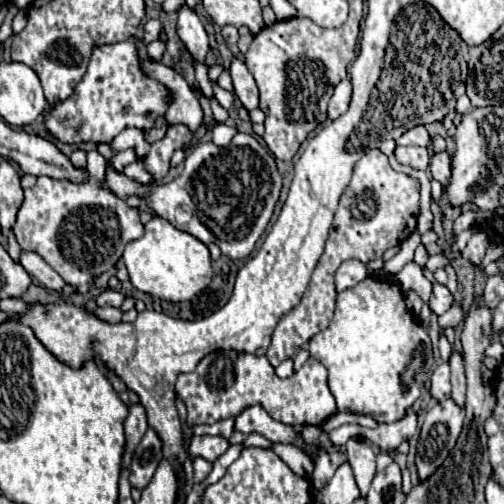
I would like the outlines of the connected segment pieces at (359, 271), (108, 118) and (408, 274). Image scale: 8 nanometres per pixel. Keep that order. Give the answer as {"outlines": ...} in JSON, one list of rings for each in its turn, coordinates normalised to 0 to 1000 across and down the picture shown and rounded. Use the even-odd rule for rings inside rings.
{"outlines":[[[[685,516],[685,520],[677,520],[677,528],[665,540],[665,571],[669,571],[669,579],[681,579],[685,571],[700,571],[716,556],[724,556],[728,548],[732,548],[732,540],[720,520]]],[[[268,75],[212,91],[188,91],[173,143],[149,171],[145,190],[117,202],[109,214],[97,214],[89,226],[89,250],[109,274],[133,286],[149,286],[157,278],[220,286],[224,270],[252,250],[268,250],[276,258],[300,254],[308,234],[323,230],[335,214],[327,202],[331,183],[335,179],[319,163],[284,147]]],[[[812,520],[812,524],[788,544],[788,560],[792,560],[792,567],[796,567],[800,579],[808,579],[808,575],[815,571],[815,575],[823,575],[823,579],[835,587],[839,609],[833,619],[833,629],[839,645],[851,651],[855,615],[849,599],[855,591],[855,560],[839,548],[839,532],[827,528],[823,520]]]]}

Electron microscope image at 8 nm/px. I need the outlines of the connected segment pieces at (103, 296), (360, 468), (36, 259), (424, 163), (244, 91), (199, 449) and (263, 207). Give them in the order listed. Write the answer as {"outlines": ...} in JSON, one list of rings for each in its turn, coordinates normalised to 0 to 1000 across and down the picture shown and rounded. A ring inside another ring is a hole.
{"outlines":[[[[212,571],[212,575],[204,575],[204,579],[196,583],[192,607],[224,607],[224,611],[236,611],[244,595],[248,595],[248,587],[244,587],[240,579]]],[[[692,869],[685,881],[685,897],[688,897],[688,913],[704,937],[704,956],[716,972],[716,984],[724,988],[736,964],[736,952],[744,944],[744,901],[736,893],[736,885],[720,873]]],[[[42,500],[42,528],[62,544],[69,548],[93,575],[109,575],[109,579],[121,579],[129,560],[125,552],[69,500]]],[[[788,290],[784,294],[788,321],[800,329],[815,329],[823,337],[847,337],[851,329],[851,298],[831,290]]],[[[462,119],[454,143],[458,143],[466,190],[474,194],[474,202],[478,202],[490,218],[506,218],[506,214],[514,210],[514,179],[510,179],[510,167],[506,167],[502,147],[490,139],[486,123]]],[[[383,861],[379,873],[375,873],[375,905],[379,905],[379,913],[399,905],[399,909],[423,917],[450,889],[454,889],[454,877],[446,869],[431,869],[431,865],[387,865]]],[[[470,262],[446,294],[435,294],[423,282],[395,286],[367,313],[363,345],[343,361],[319,369],[280,365],[232,341],[212,321],[204,369],[244,397],[252,389],[288,393],[292,409],[347,452],[395,472],[407,484],[431,484],[458,516],[482,516],[502,500],[506,480],[518,472],[542,429],[562,373],[562,353],[534,298],[526,298],[498,266]]]]}

